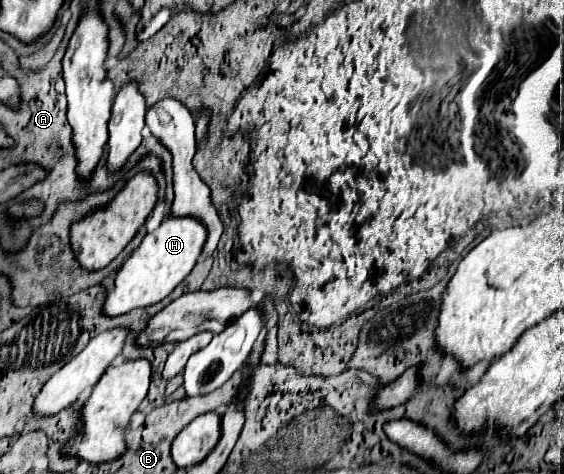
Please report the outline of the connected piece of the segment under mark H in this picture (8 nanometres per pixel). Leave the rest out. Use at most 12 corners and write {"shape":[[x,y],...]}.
{"shape":[[168,216],[122,264],[104,314],[166,298],[206,242]]}

